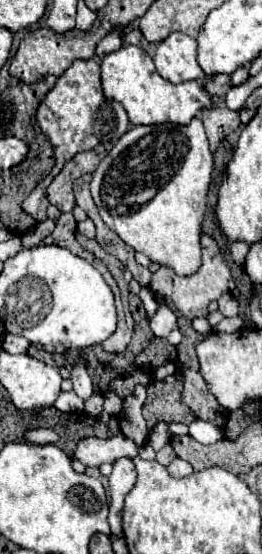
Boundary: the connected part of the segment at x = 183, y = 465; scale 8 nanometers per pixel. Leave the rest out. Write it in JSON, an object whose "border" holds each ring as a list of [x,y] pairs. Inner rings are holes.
{"border":[[[176,457],[176,459],[168,465],[168,473],[170,473],[172,477],[188,477],[188,475],[194,473],[194,469],[192,469],[192,465],[190,465],[188,461]]]}

